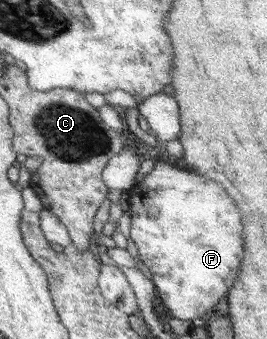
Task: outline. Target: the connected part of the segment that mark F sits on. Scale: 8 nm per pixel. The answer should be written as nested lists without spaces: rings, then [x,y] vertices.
[[[162,158],[154,164],[154,168],[147,173],[143,179],[141,179],[136,186],[129,191],[128,203],[131,217],[131,231],[130,237],[134,241],[136,247],[139,251],[139,257],[141,261],[148,267],[150,273],[153,277],[153,282],[157,288],[157,293],[162,299],[162,303],[166,309],[166,312],[170,314],[171,317],[176,317],[176,319],[182,319],[182,321],[190,321],[192,319],[203,318],[207,319],[216,309],[218,301],[222,297],[229,297],[230,288],[234,287],[237,283],[238,278],[241,275],[242,262],[246,259],[246,241],[244,241],[244,221],[242,217],[242,211],[238,211],[236,207],[237,203],[234,203],[234,199],[226,193],[226,189],[216,183],[216,181],[210,181],[202,175],[196,175],[196,173],[188,173],[188,171],[182,171],[180,169],[182,164],[169,161],[167,158]]]

